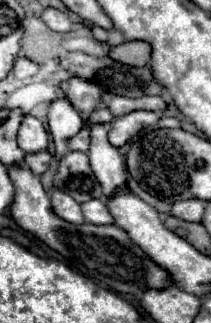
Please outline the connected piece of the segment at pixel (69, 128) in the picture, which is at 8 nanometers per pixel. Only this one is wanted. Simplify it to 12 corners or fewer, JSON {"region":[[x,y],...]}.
{"region":[[66,96],[50,104],[48,126],[58,158],[82,128],[82,118]]}

